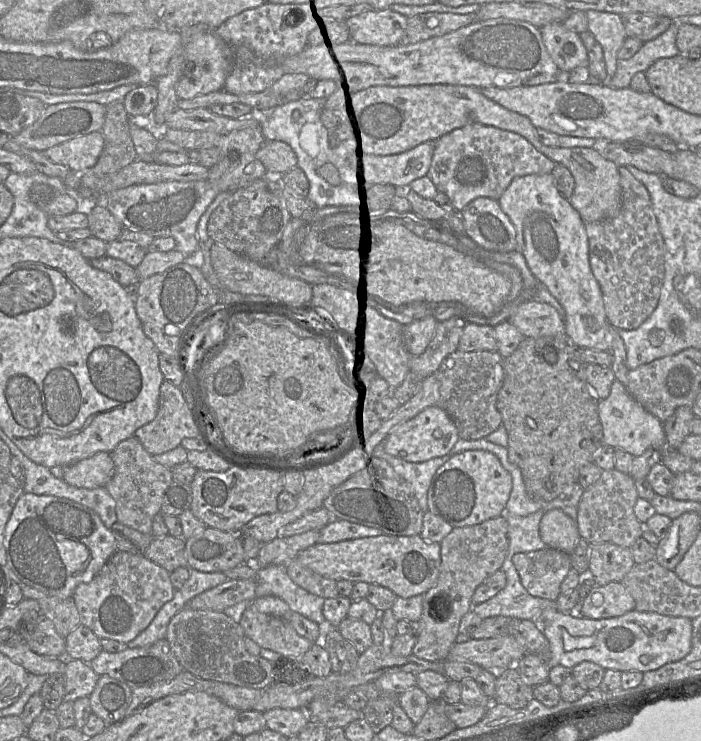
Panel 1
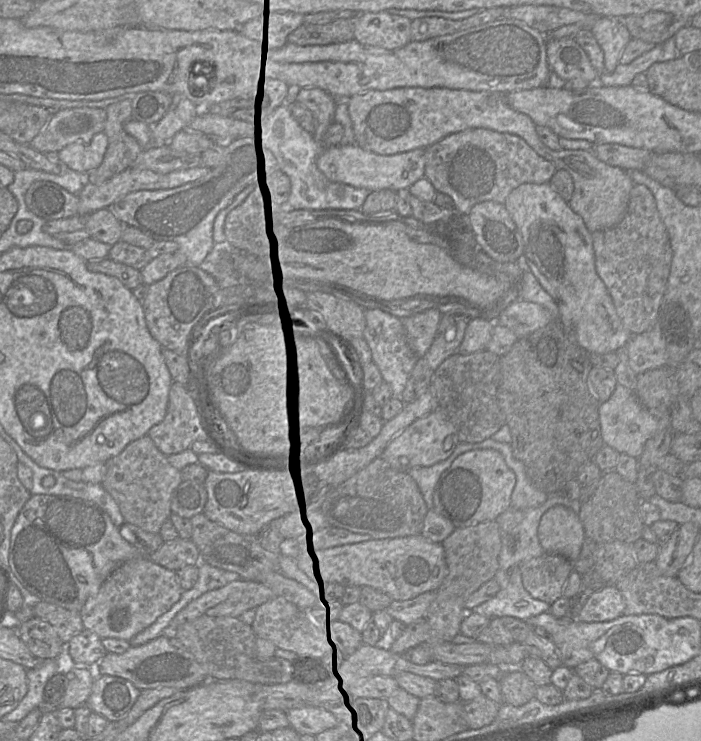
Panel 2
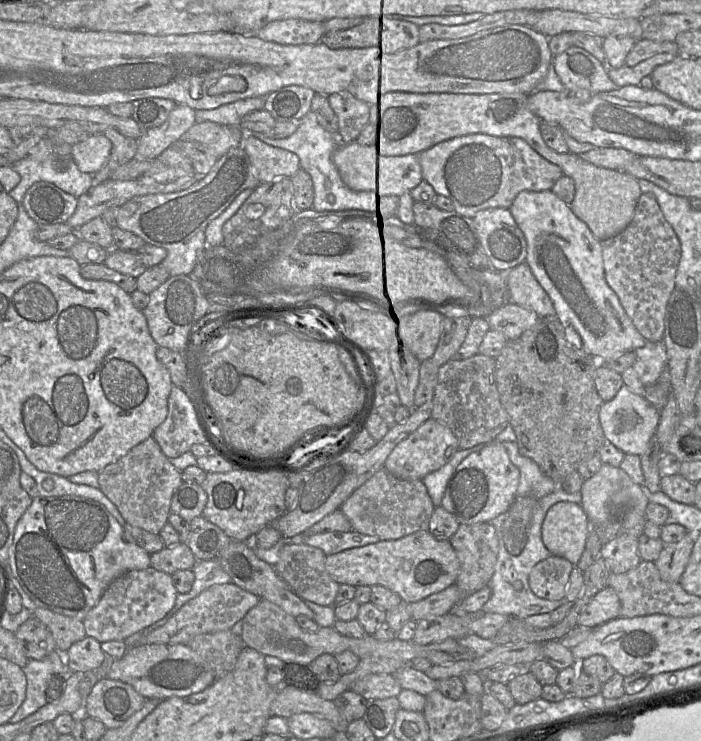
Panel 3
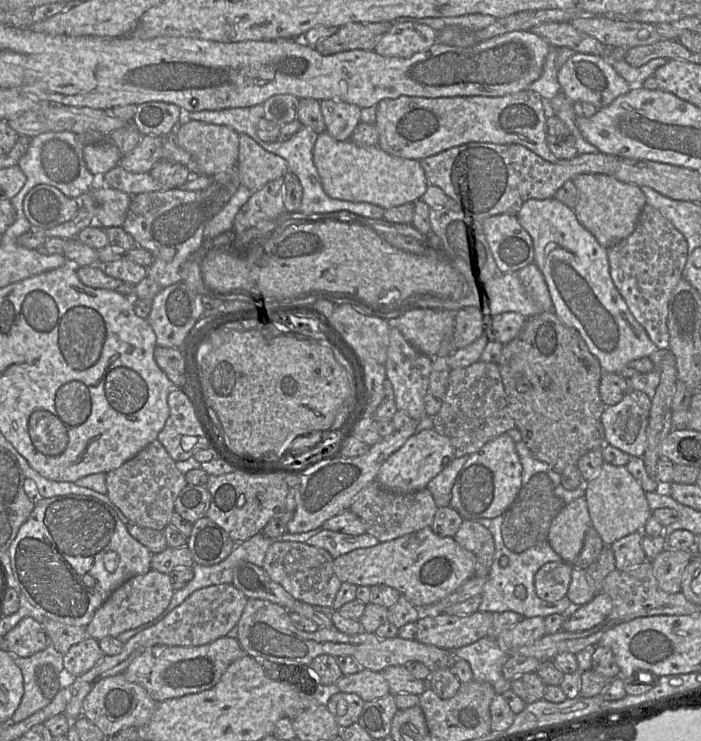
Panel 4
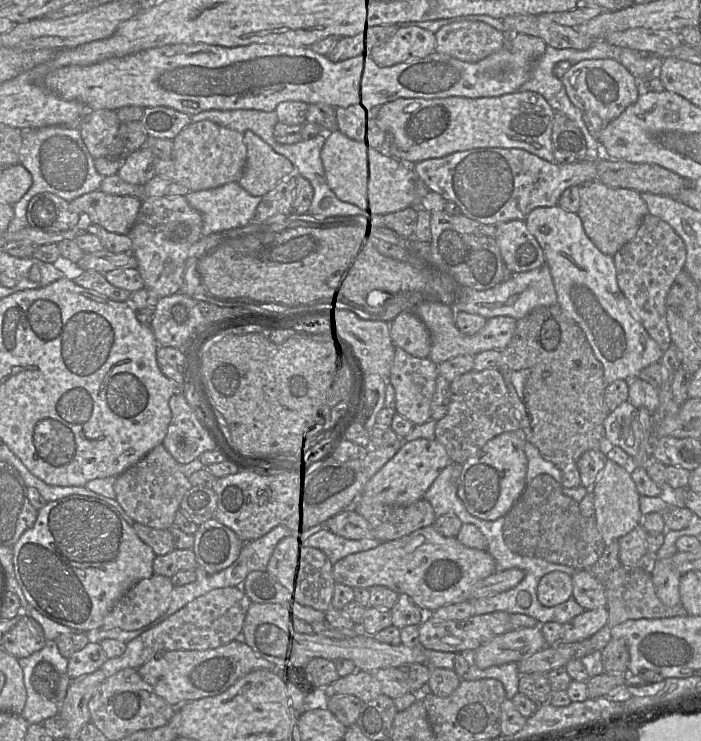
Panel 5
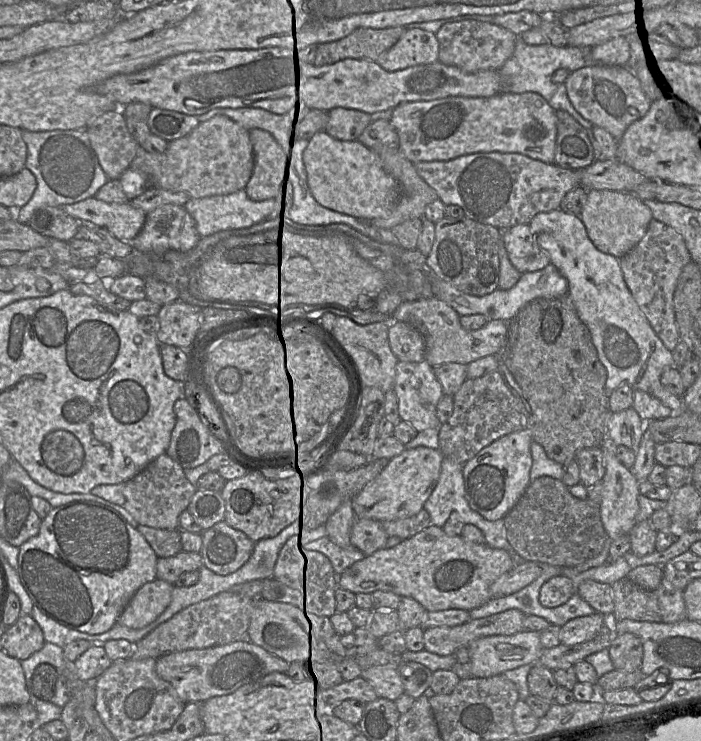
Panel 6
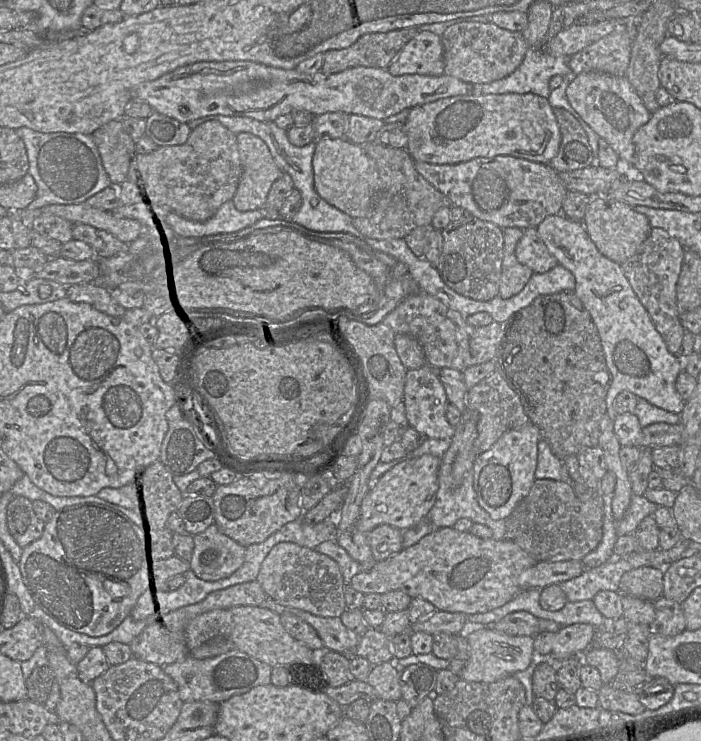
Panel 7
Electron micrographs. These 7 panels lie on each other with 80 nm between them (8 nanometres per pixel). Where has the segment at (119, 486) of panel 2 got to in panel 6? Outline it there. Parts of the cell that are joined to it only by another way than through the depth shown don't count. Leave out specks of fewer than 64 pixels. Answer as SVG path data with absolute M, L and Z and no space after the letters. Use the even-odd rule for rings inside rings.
M163 453L124 483L125 503L123 507L140 525L174 530L179 528L179 515L186 510L195 491L194 485L185 478L184 469L166 453Z

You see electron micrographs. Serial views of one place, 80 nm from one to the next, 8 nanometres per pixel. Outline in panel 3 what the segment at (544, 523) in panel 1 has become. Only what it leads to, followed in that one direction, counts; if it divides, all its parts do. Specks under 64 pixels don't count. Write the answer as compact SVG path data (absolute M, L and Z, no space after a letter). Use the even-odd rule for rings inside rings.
M562 501L550 507L542 524L542 541L552 555L570 561L574 566L585 548L589 520L580 504Z

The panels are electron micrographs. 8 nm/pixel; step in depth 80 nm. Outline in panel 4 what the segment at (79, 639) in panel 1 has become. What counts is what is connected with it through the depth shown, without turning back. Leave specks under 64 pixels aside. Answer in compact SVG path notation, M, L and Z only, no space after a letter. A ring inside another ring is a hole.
M87 637L65 654L65 668L76 678L97 667L105 657L107 654L103 651L100 641Z

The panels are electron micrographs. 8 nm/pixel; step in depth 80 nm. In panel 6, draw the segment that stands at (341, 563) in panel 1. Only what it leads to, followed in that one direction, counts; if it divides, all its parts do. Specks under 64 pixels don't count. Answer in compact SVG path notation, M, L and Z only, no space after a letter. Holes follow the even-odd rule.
M430 525L393 547L379 549L353 563L338 576L338 586L353 592L390 591L418 601L426 610L463 609L470 611L493 598L491 584L516 564L509 552L477 544L461 535L449 536L442 527Z

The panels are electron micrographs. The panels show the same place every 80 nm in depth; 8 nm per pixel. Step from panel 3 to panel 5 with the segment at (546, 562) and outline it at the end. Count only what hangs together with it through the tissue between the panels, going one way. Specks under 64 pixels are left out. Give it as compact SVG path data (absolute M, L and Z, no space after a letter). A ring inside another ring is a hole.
M561 571L545 574L537 585L537 598L546 607L565 602L572 593L572 576Z

